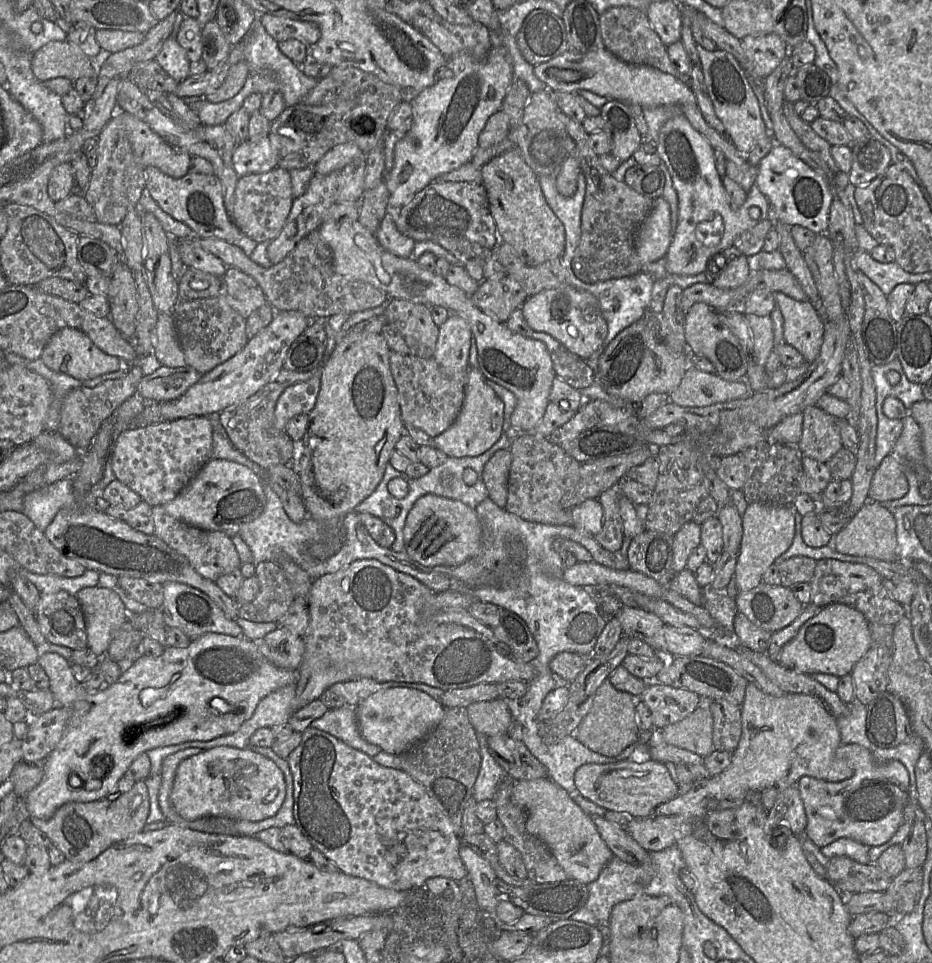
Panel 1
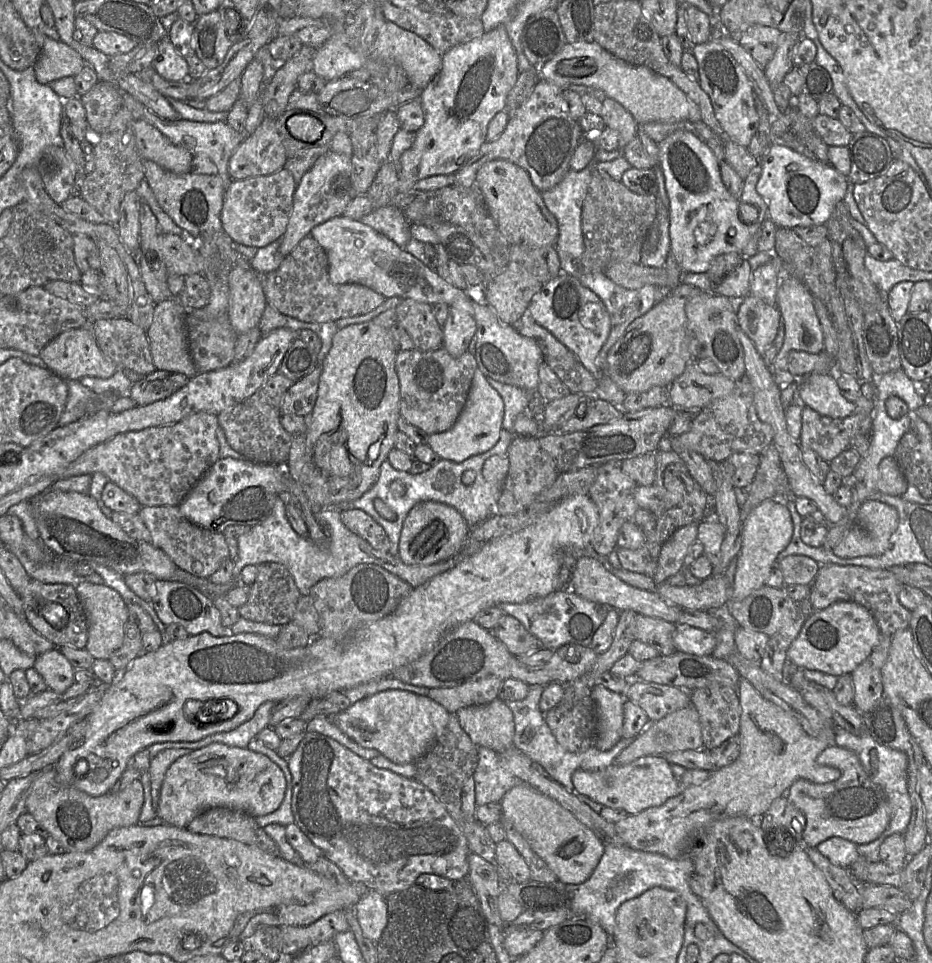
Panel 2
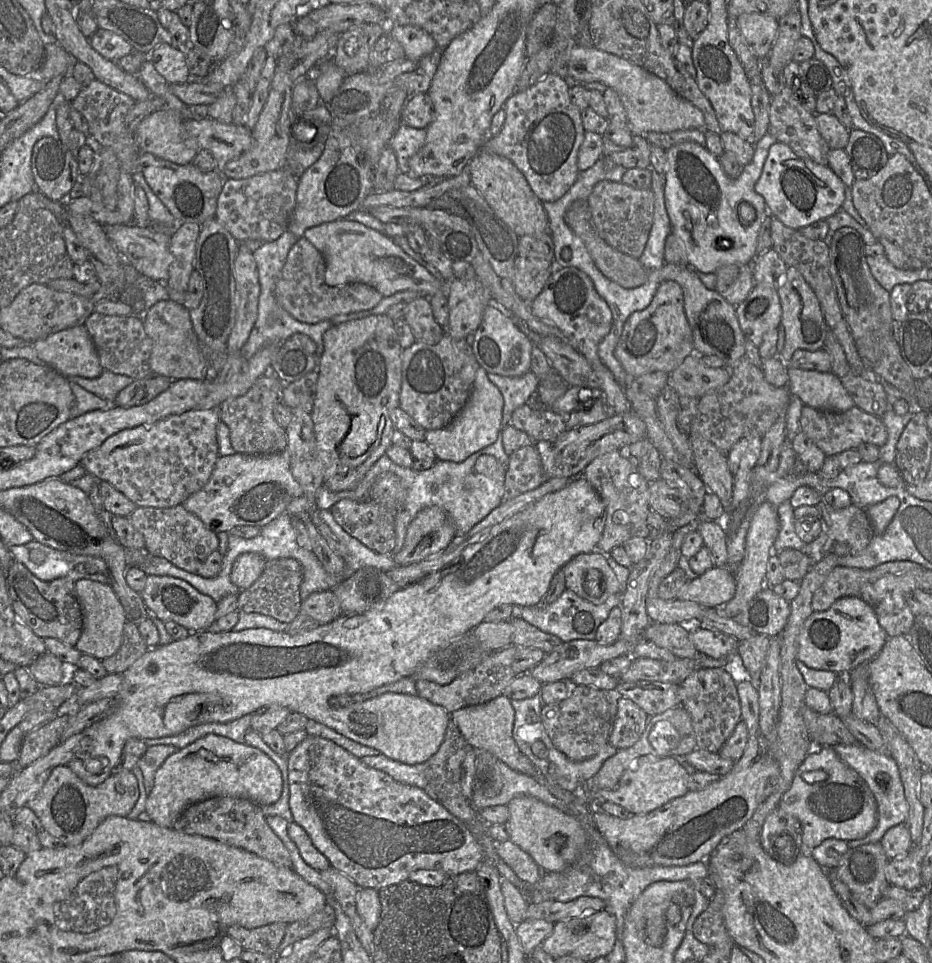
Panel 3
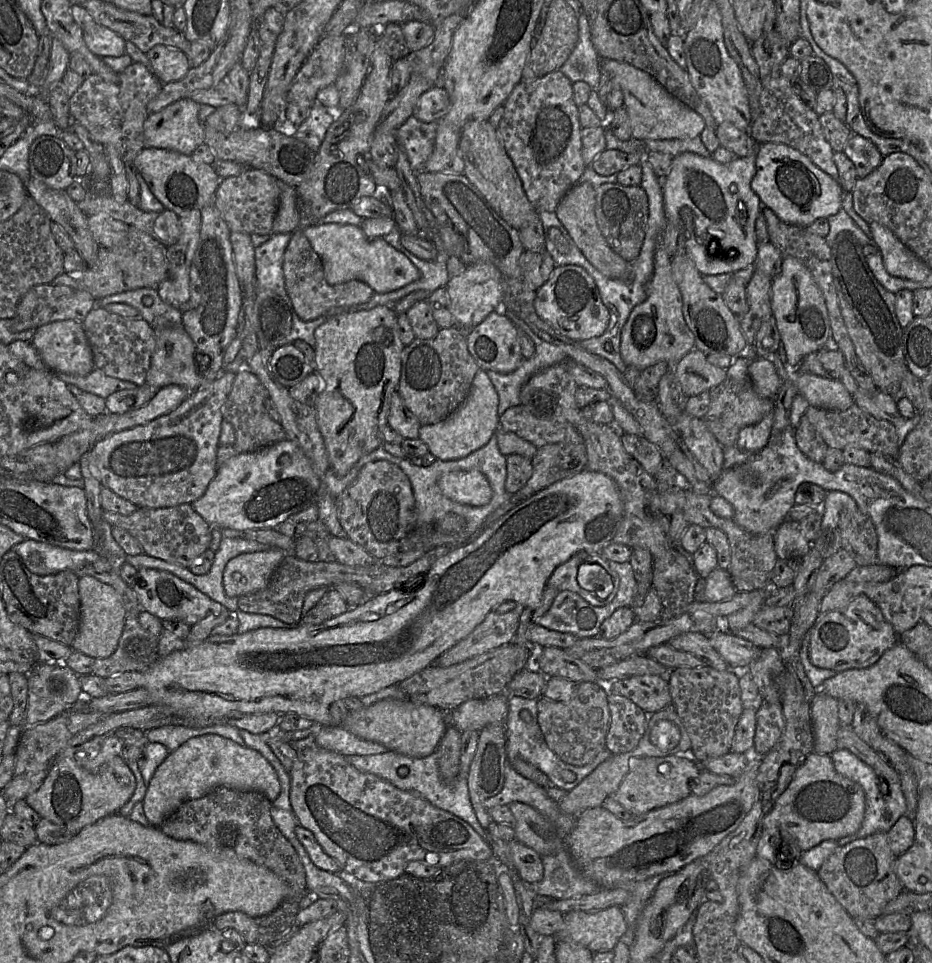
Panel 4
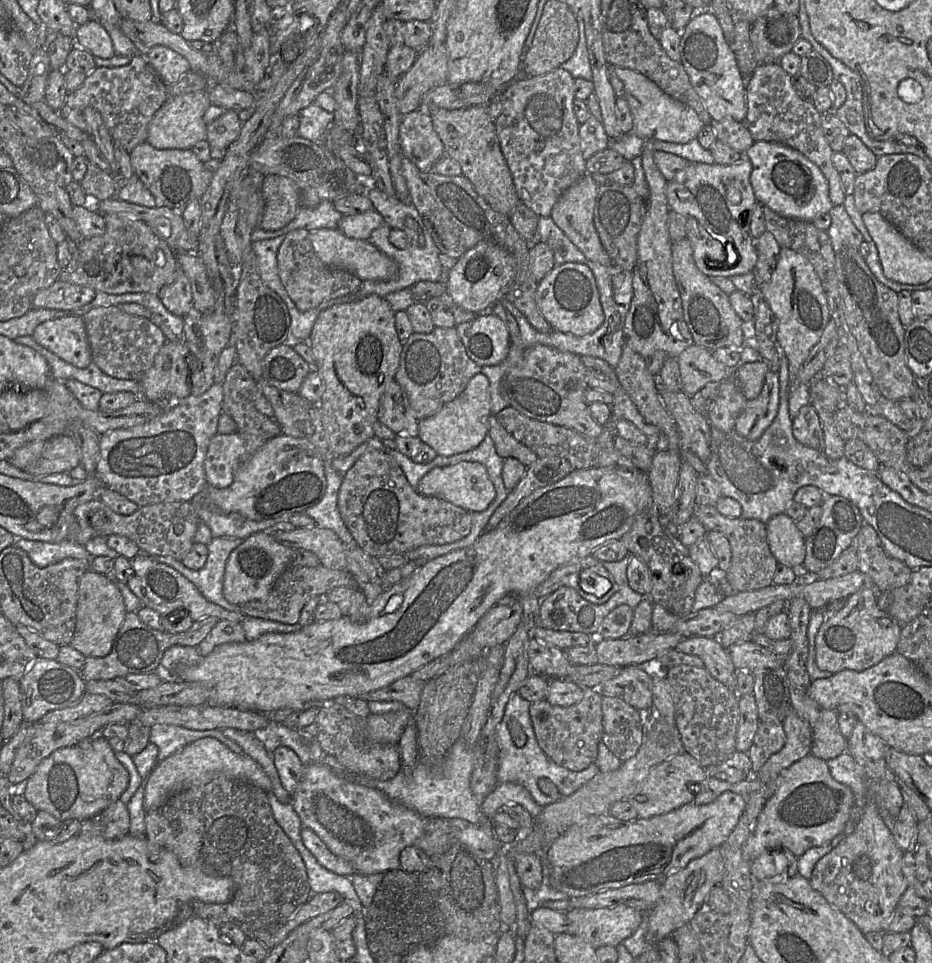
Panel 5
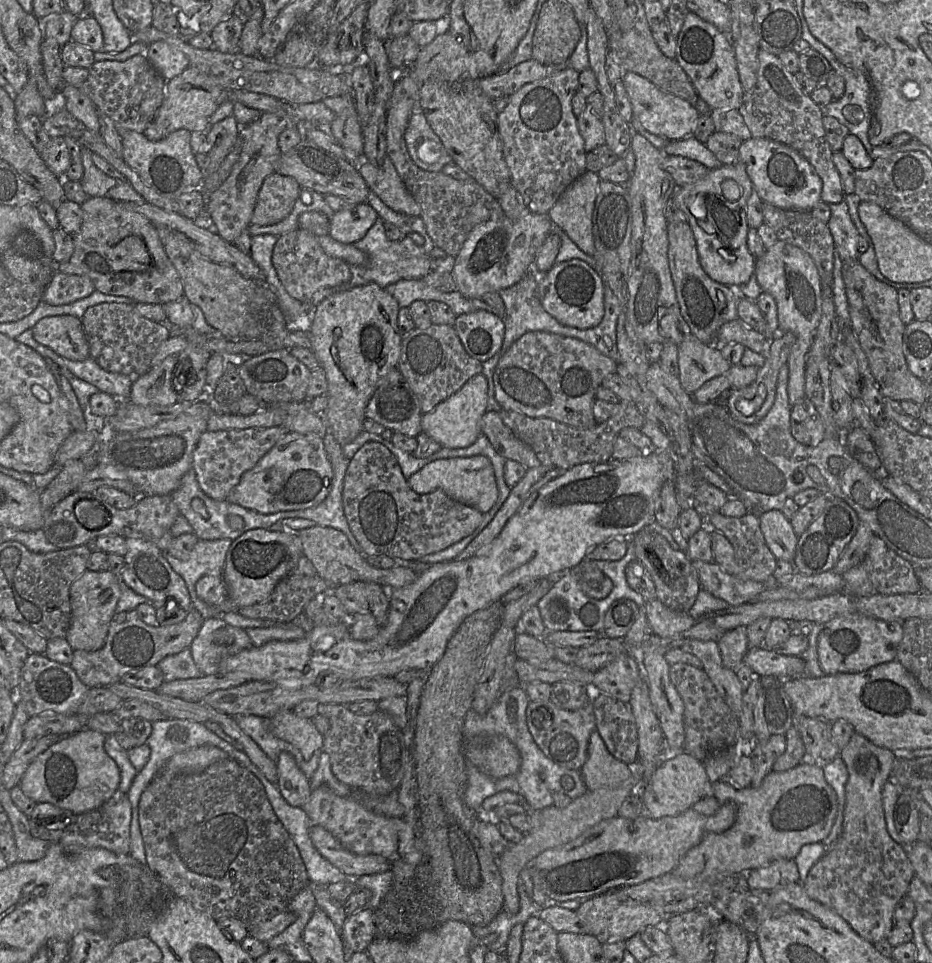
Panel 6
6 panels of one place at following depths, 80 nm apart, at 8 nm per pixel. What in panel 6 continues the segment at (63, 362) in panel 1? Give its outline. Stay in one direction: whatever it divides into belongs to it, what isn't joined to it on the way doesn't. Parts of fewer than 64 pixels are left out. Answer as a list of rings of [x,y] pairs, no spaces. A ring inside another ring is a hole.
[[[72,315],[49,316],[32,328],[34,339],[58,355],[73,361],[90,357],[81,320]]]

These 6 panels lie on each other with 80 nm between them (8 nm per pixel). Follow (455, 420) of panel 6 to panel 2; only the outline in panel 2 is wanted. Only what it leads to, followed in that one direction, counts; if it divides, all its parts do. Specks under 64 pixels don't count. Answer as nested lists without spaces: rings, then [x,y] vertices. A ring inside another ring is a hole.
[[[477,369],[459,418],[448,431],[430,435],[428,445],[441,459],[461,463],[469,457],[488,451],[498,442],[503,428],[503,416],[502,397],[489,384],[487,377]]]

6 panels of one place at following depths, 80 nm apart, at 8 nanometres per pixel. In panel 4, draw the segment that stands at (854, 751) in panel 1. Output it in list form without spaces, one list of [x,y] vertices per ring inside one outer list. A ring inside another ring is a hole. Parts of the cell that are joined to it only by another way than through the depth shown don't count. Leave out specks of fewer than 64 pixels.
[[[812,752],[796,769],[787,789],[778,797],[763,821],[763,830],[780,829],[796,840],[802,852],[825,840],[839,840],[856,833],[865,814],[865,793],[862,787],[839,774],[831,754]]]

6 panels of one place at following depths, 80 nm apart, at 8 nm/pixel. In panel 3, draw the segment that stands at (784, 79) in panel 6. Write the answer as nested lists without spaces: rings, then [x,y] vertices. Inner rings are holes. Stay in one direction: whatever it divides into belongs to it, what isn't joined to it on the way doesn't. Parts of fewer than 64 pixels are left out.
[[[785,86],[779,94],[771,96],[767,134],[773,136],[777,142],[788,145],[800,157],[806,157],[820,165],[828,165],[830,147],[817,129],[816,114],[802,105],[794,89]]]

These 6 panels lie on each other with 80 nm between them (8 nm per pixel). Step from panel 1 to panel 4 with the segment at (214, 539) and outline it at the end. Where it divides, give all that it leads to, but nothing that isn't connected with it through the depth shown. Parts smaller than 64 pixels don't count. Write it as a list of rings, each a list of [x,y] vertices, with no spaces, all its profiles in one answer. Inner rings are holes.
[[[189,503],[166,508],[137,508],[130,515],[103,511],[103,519],[112,527],[129,532],[140,543],[143,552],[167,562],[189,568],[194,559],[209,549],[211,527]]]

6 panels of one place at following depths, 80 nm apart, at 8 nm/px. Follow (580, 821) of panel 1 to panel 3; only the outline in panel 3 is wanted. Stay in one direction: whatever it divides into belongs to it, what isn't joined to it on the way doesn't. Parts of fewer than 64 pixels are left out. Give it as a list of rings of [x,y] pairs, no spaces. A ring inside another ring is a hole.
[[[520,795],[513,798],[508,804],[509,819],[506,826],[509,840],[529,854],[543,872],[561,872],[574,864],[588,845],[588,836],[581,823],[571,814],[548,805],[534,797]]]

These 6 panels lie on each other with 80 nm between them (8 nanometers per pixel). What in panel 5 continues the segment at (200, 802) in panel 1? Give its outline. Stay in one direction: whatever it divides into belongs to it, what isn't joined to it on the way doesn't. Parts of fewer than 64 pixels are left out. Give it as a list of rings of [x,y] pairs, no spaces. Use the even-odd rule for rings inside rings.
[[[205,737],[186,745],[181,750],[157,763],[148,776],[144,795],[145,812],[162,807],[171,796],[213,778],[226,775],[253,784],[265,792],[272,790],[272,781],[263,768],[250,756],[237,754],[212,737]]]

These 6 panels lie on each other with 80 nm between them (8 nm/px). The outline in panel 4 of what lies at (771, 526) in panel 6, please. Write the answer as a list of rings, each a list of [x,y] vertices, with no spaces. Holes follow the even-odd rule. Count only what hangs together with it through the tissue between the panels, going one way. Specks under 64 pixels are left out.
[[[785,519],[775,530],[774,548],[779,559],[801,559],[809,552],[811,543],[803,536],[797,522]]]

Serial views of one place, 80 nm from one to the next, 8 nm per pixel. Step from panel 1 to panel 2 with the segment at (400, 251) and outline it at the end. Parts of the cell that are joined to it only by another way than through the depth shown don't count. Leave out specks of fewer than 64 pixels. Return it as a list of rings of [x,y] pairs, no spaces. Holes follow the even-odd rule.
[[[387,205],[375,209],[361,217],[359,221],[383,234],[401,249],[404,249],[407,242],[411,239],[409,232],[410,224],[405,219],[402,209],[395,205]]]

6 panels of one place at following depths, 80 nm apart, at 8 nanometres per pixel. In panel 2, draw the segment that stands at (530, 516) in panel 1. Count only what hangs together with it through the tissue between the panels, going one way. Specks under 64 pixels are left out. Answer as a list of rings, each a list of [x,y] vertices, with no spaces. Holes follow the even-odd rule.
[[[516,436],[508,448],[509,470],[496,506],[496,513],[513,515],[528,506],[561,474],[553,458],[542,449],[537,437]]]

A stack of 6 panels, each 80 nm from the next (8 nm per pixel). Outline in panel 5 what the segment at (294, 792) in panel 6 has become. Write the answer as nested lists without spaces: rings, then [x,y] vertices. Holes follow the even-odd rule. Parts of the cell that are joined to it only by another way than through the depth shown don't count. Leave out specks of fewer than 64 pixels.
[[[285,746],[276,748],[273,758],[282,786],[293,796],[304,774],[305,765],[291,748]]]

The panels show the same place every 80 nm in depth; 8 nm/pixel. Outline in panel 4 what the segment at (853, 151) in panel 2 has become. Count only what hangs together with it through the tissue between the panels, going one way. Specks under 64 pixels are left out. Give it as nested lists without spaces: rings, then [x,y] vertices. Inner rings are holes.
[[[856,133],[850,135],[843,152],[853,162],[859,178],[869,175],[883,160],[875,144]]]

